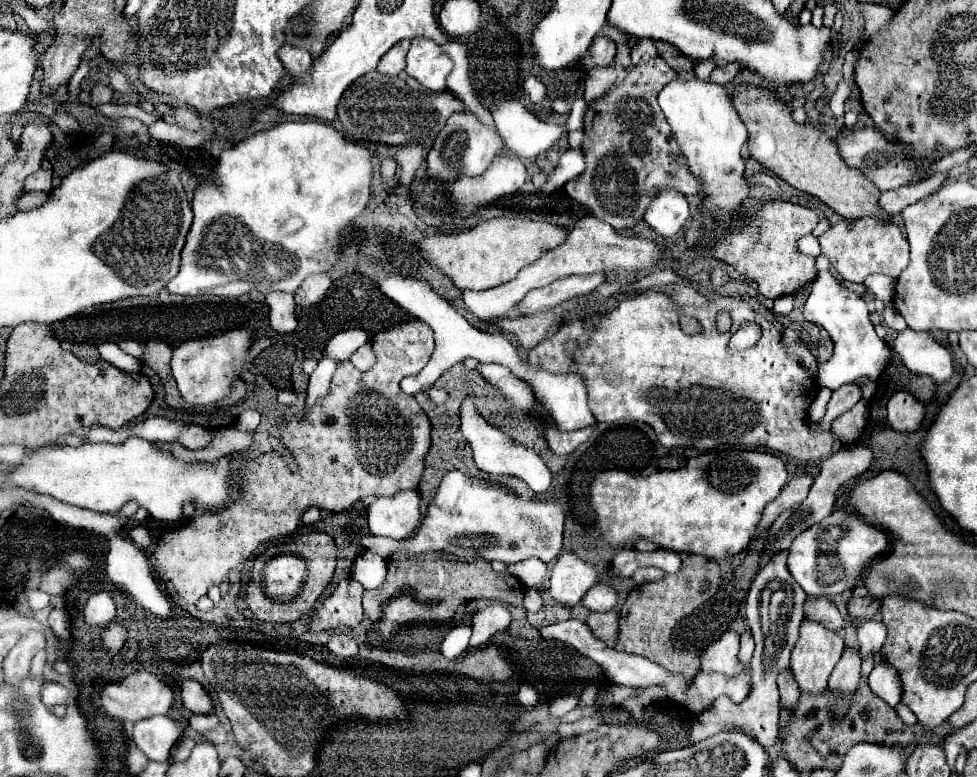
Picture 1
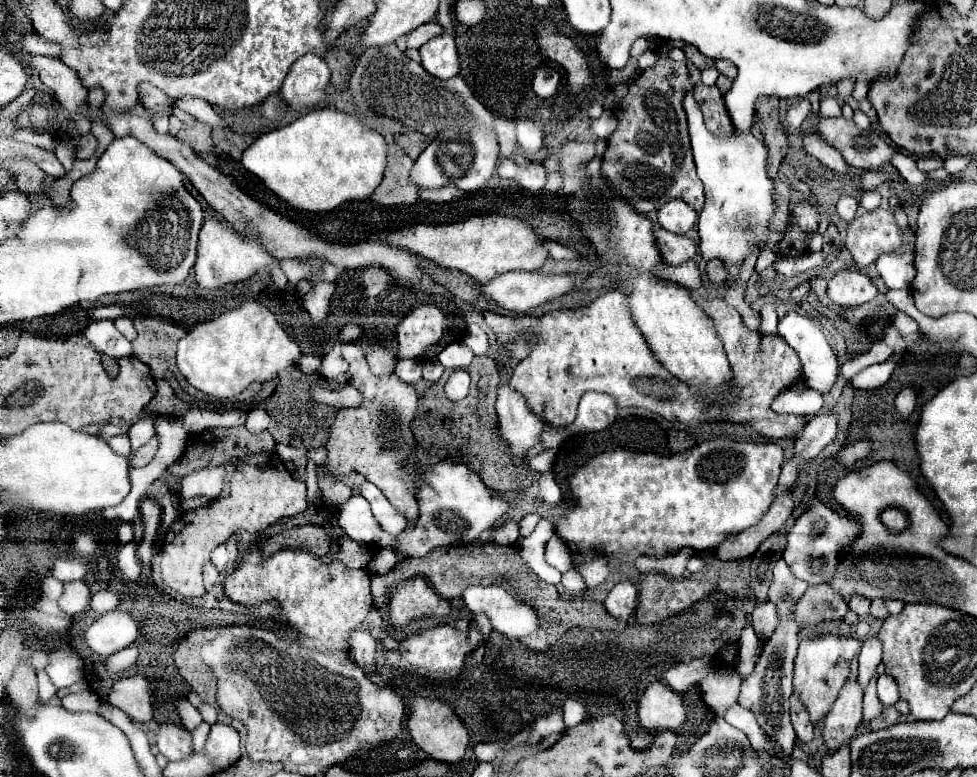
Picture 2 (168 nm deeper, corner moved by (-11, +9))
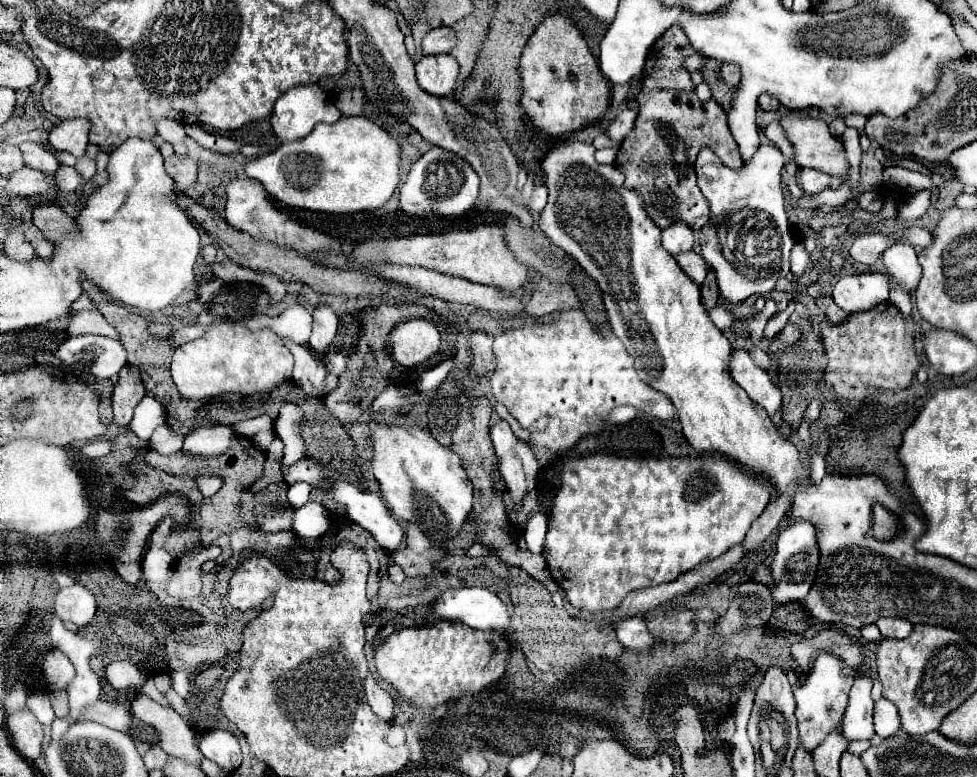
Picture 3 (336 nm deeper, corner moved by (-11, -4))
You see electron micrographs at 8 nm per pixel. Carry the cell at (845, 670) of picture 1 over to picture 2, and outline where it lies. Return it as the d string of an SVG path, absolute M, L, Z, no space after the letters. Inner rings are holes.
M848 680L832 706L832 712L824 720L824 746L838 750L842 744L852 740L862 722L862 690L856 680Z

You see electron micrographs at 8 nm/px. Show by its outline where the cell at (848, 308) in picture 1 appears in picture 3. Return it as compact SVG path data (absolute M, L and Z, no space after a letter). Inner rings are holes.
M860 273L842 277L834 287L834 303L846 313L862 313L888 301L888 277L880 273Z

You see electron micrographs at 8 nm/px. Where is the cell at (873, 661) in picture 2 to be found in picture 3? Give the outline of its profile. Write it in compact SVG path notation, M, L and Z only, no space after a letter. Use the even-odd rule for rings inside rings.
M858 675L852 689L850 689L850 701L844 713L842 731L848 739L872 739L874 737L874 725L872 725L872 679L868 675Z

